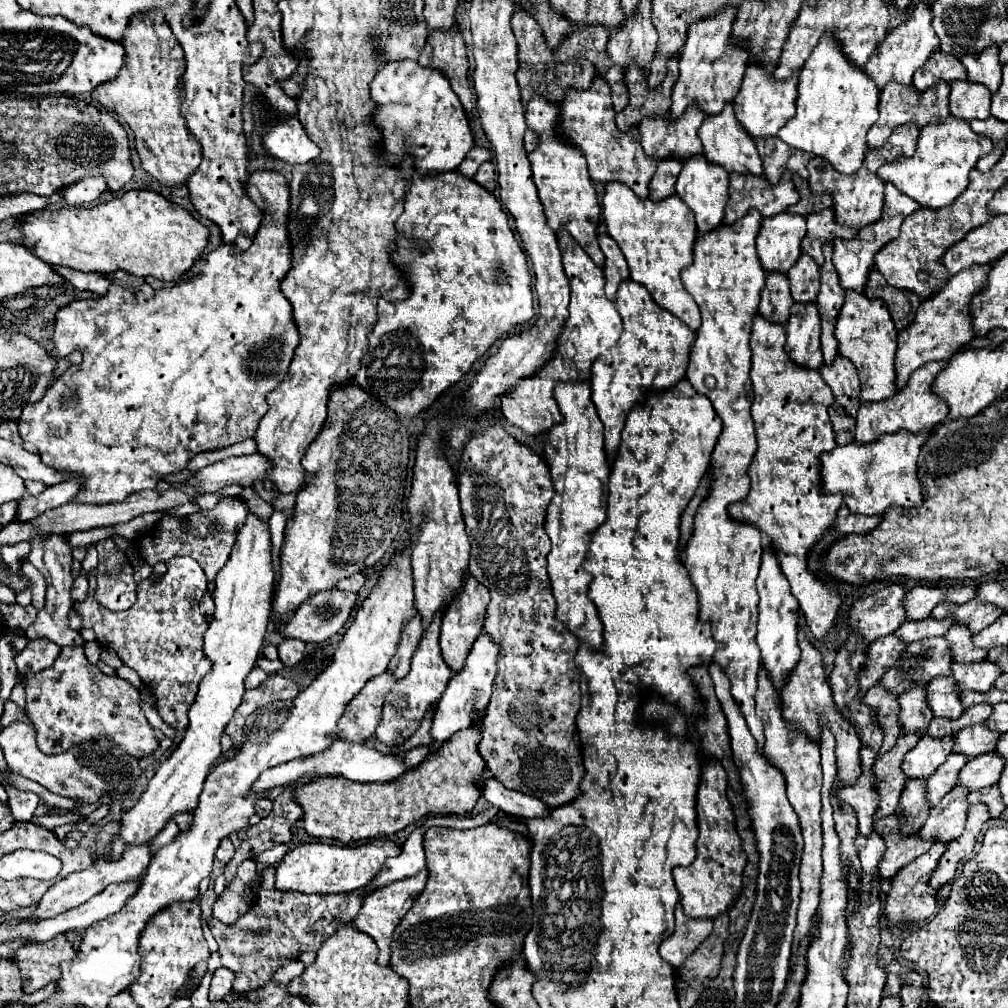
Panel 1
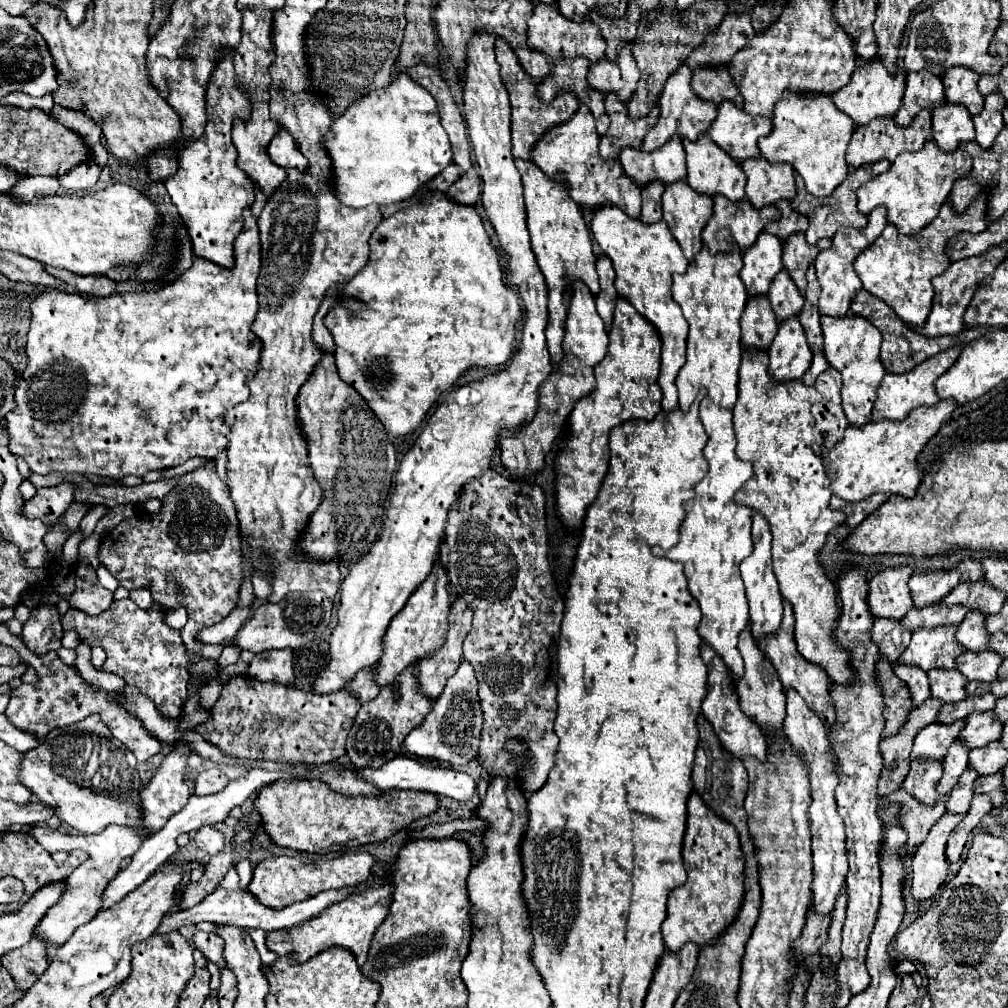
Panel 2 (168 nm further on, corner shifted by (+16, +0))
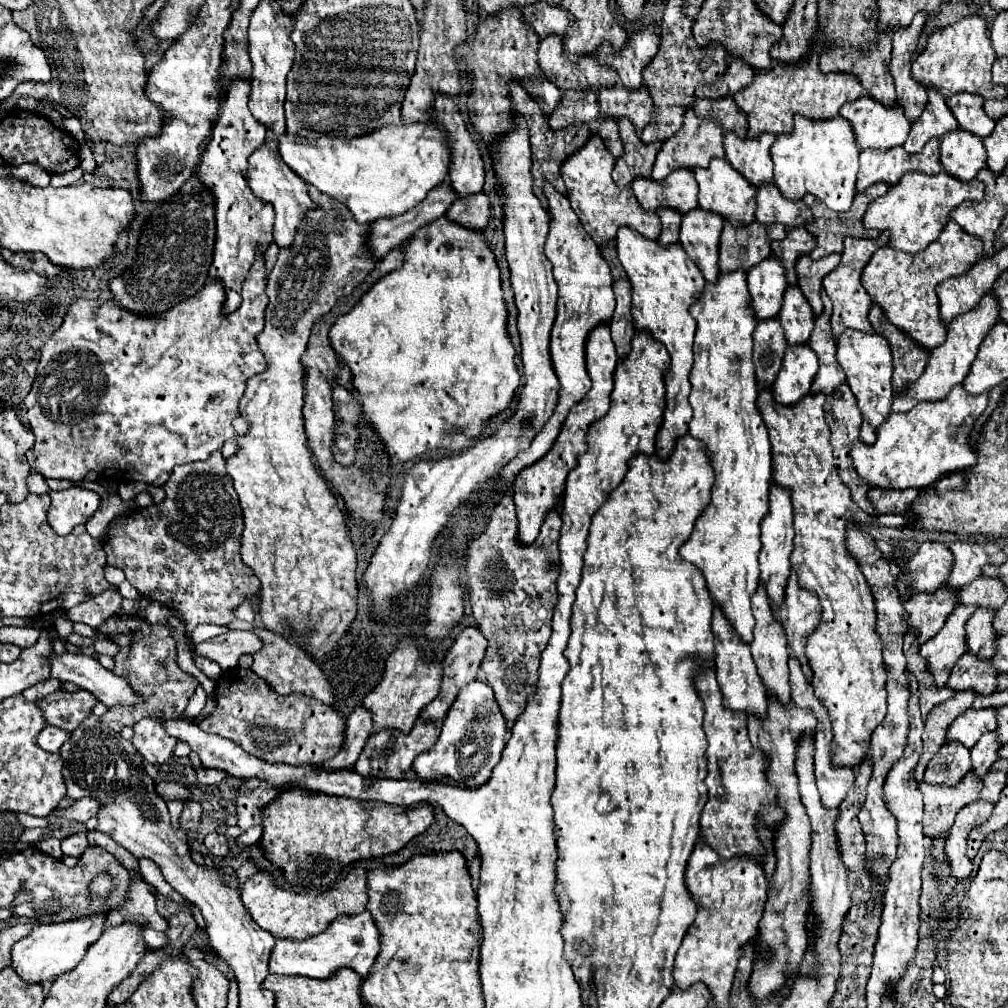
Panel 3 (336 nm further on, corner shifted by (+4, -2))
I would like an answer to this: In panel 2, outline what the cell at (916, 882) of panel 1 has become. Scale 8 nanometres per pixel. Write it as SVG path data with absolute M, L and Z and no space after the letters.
M944 813L936 825L930 829L928 839L916 849L912 859L912 883L910 891L916 899L924 901L932 897L938 887L948 877L948 861L946 861L946 841L952 829L962 821L962 815Z

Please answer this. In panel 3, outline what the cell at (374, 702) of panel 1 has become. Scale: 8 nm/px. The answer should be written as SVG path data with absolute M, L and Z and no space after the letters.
M234 667L232 671L222 671L214 693L218 707L212 715L200 721L200 729L238 743L244 751L258 759L290 765L326 763L344 743L346 717L336 711L336 707L300 693L278 695L252 669Z

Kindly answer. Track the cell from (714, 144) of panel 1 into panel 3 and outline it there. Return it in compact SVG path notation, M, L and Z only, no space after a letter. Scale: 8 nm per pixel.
M712 159L712 163L706 169L696 167L694 175L696 175L696 181L700 185L700 193L698 193L700 207L722 215L724 219L728 219L728 221L732 221L736 225L744 225L744 223L754 221L756 189L726 159Z

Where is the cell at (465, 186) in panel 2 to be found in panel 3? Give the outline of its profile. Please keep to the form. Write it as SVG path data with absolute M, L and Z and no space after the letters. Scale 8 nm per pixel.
M484 191L470 195L470 197L458 197L452 207L446 213L448 219L468 227L482 231L490 219L490 201Z

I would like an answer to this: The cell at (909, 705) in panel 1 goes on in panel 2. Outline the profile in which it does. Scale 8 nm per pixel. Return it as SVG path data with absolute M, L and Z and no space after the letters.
M898 661L892 663L892 667L894 667L894 673L908 685L914 707L918 707L920 703L924 703L930 697L928 675L924 669L920 669L918 665L906 665L906 663L898 663Z

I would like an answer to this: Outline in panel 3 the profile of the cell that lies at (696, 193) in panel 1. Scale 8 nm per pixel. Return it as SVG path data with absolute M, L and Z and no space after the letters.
M696 207L682 217L680 243L688 257L700 267L706 281L718 279L718 237L722 231L720 215Z

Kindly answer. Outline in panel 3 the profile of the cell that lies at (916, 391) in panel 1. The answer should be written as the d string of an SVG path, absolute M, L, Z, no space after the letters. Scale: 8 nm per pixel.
M990 293L984 295L982 301L972 311L956 317L948 325L948 339L946 339L946 343L936 347L930 353L930 361L928 361L924 373L920 375L920 379L914 381L904 391L894 395L892 411L894 413L906 413L920 401L940 401L940 399L944 399L952 391L954 385L960 385L964 381L964 377L968 375L968 371L970 371L970 367L972 367L972 363L976 359L978 347L982 345L982 341L988 335L988 331L996 325L996 321L998 321L998 305L996 305L996 299Z

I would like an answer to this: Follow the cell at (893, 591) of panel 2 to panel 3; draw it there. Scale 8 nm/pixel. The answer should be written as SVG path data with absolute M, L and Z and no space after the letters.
M922 543L918 553L906 565L904 573L900 573L896 579L900 597L908 599L918 593L932 595L932 591L936 591L944 583L952 563L952 553L944 543Z

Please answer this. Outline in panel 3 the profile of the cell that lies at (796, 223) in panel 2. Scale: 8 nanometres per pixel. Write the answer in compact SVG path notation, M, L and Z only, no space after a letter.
M792 227L782 241L772 243L772 253L784 261L786 277L790 285L796 283L796 271L794 271L796 259L802 253L810 253L814 247L816 247L816 239L806 227Z

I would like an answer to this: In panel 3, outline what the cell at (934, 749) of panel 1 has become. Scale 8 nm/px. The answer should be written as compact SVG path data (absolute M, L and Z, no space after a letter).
M968 709L964 715L958 715L948 727L948 743L960 741L964 747L972 747L984 733L996 729L996 711L994 709Z

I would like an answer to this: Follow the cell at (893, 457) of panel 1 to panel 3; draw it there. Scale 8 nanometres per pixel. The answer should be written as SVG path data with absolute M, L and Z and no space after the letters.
M956 385L942 401L924 401L908 413L890 413L890 417L878 427L874 445L866 445L860 439L852 443L852 461L860 479L870 487L880 489L922 489L948 473L974 465L976 455L968 445L972 405L976 421L988 405L988 393L968 395L962 385Z

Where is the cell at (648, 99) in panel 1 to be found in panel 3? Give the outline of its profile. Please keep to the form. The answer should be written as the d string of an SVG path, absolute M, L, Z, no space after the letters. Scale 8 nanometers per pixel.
M620 119L618 127L620 127L620 139L624 143L624 153L620 159L616 159L612 179L616 181L616 185L624 187L630 185L634 177L650 177L662 141L654 143L640 141L636 129L632 127L632 123L628 123L628 119Z

